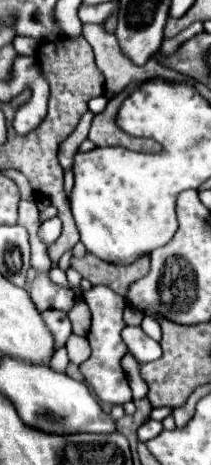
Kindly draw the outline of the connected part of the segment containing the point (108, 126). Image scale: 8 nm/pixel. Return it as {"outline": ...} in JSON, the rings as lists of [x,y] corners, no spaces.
{"outline":[[[130,84],[122,94],[118,94],[116,98],[112,98],[112,100],[108,102],[108,106],[104,108],[104,112],[100,112],[100,114],[94,116],[92,126],[90,126],[90,136],[88,136],[88,140],[92,140],[96,146],[124,146],[124,148],[134,150],[134,152],[150,152],[150,154],[154,154],[154,152],[160,150],[160,146],[158,146],[156,142],[152,142],[152,140],[132,138],[132,136],[124,134],[124,132],[116,126],[116,122],[114,122],[116,112],[118,112],[122,100],[124,100],[134,88],[138,88],[138,86],[140,86],[140,84]]]}

